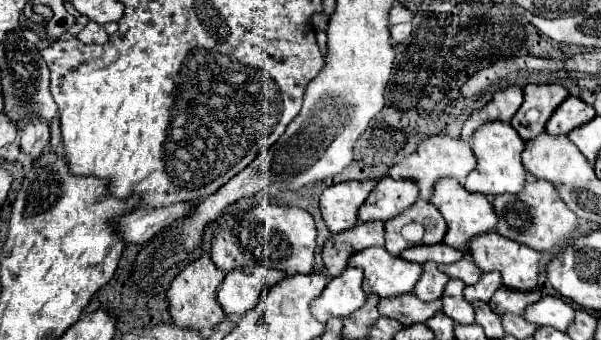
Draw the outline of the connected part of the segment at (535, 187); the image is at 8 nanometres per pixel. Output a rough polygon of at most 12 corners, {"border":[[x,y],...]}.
{"border":[[552,182],[502,194],[496,232],[538,252],[566,246],[578,216]]}

